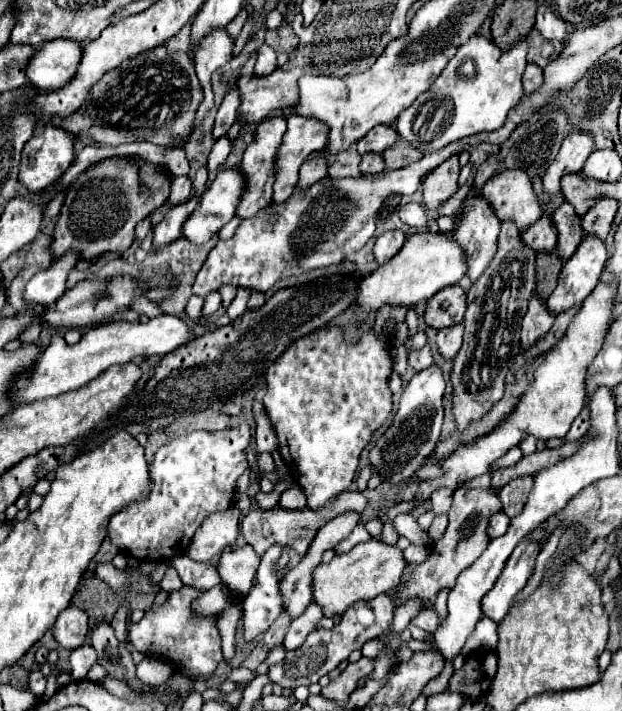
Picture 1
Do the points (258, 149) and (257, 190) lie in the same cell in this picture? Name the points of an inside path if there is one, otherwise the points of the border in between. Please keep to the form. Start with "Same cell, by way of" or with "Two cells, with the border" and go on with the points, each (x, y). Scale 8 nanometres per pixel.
Same cell, by way of (269, 161)

